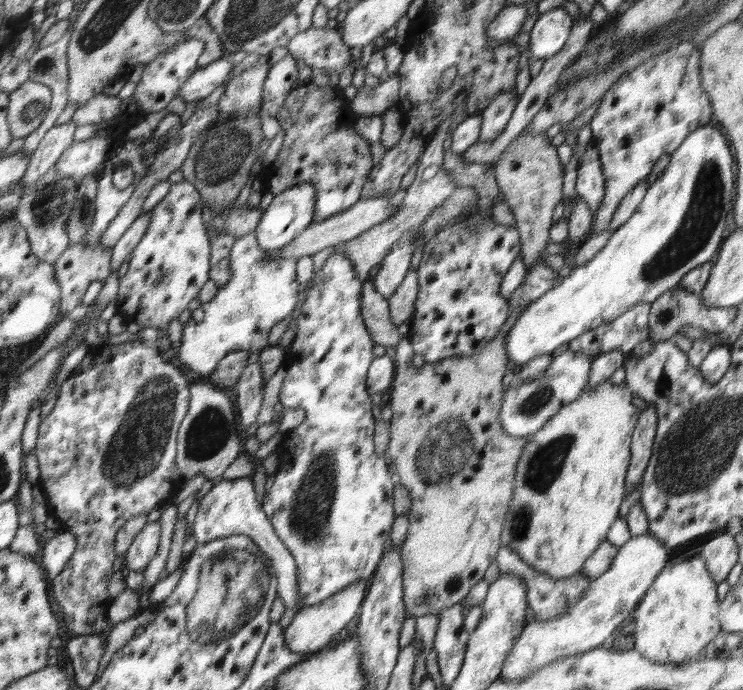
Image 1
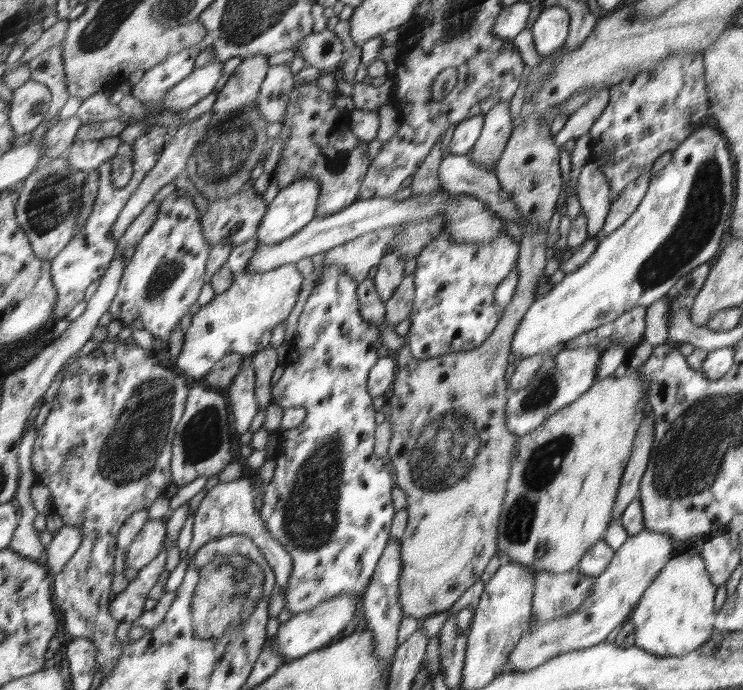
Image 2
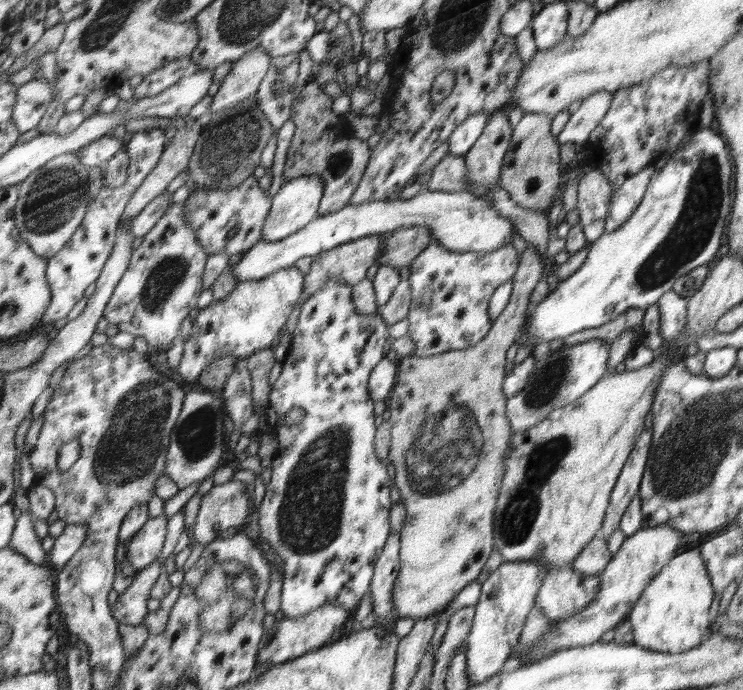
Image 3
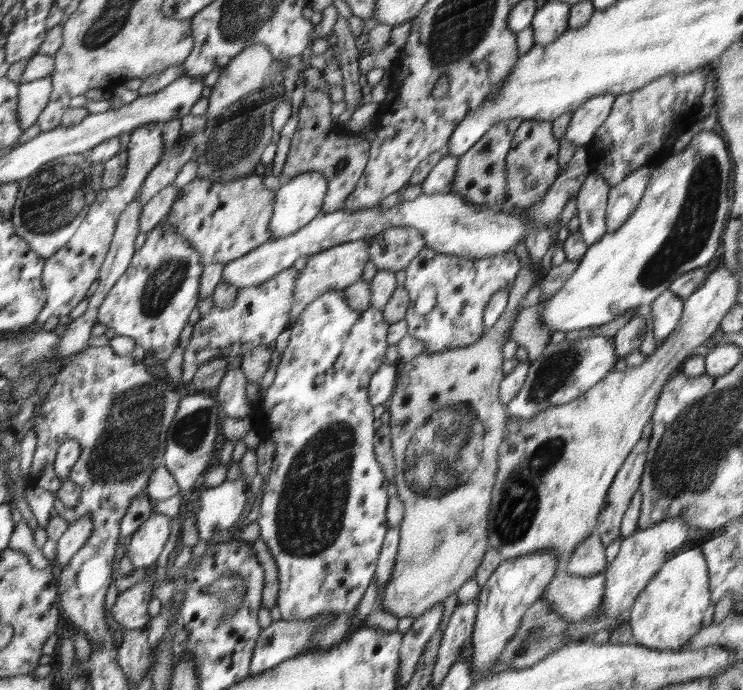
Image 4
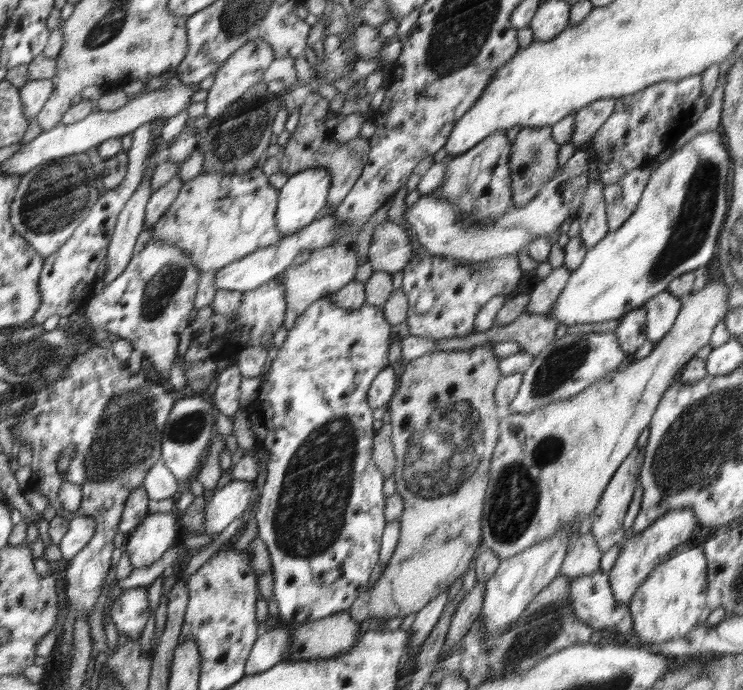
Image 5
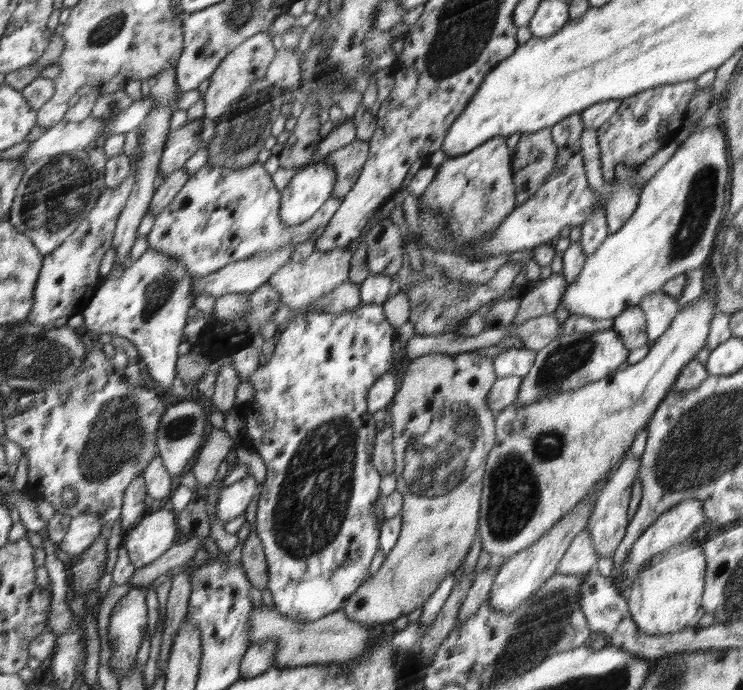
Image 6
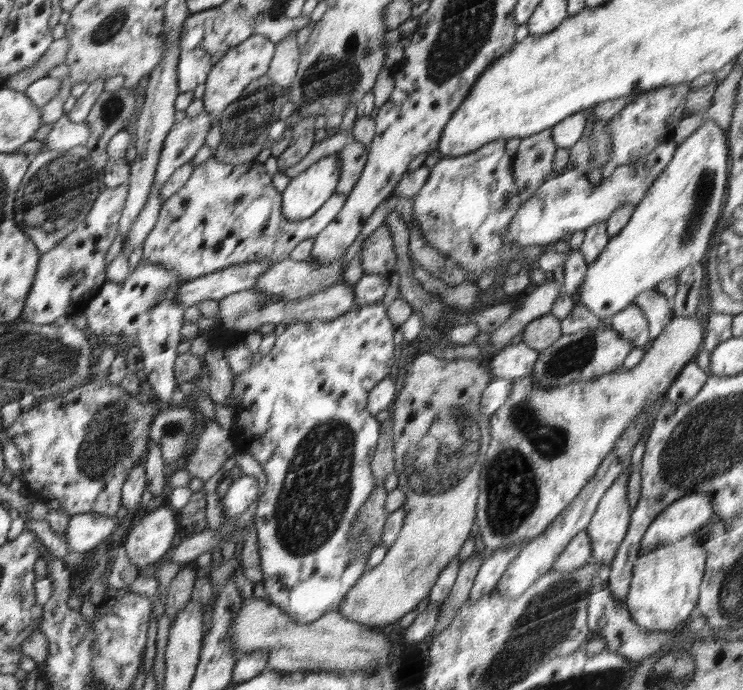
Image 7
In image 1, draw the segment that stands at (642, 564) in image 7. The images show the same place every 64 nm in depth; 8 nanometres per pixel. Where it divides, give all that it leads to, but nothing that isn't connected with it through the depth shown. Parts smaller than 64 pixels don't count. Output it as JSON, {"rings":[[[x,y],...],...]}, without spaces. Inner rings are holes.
{"rings":[[[700,554],[674,564],[668,563],[636,609],[634,649],[652,662],[682,665],[721,634],[718,608],[722,606],[718,606],[716,584]]]}

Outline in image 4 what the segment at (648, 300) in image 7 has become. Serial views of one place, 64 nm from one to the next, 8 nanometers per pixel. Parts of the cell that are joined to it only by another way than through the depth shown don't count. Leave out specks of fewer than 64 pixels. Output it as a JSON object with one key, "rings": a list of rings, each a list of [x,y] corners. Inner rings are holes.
{"rings":[[[671,289],[651,302],[652,330],[659,343],[666,341],[670,334],[674,334],[674,330],[680,324],[683,308],[684,299],[674,294]]]}

